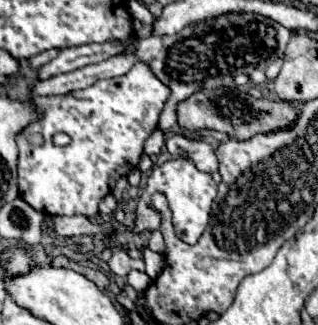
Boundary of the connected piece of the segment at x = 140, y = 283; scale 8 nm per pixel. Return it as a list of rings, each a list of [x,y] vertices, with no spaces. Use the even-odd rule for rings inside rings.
[[[131,271],[129,273],[129,285],[139,293],[139,297],[143,297],[149,283],[151,283],[151,279],[149,279],[147,273],[141,273],[141,271]]]

